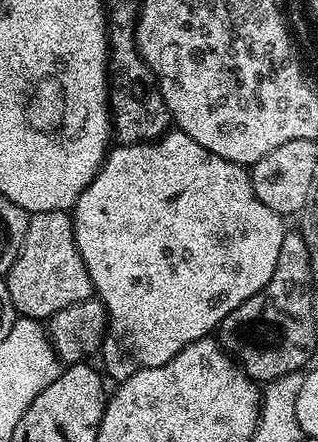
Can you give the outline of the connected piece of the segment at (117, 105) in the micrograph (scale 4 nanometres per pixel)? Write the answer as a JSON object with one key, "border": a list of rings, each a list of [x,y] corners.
{"border":[[[117,43],[117,55],[109,55],[111,64],[111,90],[109,113],[113,121],[113,134],[118,144],[151,143],[160,139],[171,127],[171,116],[163,101],[157,76],[141,59],[138,51],[129,51],[129,43]]]}

